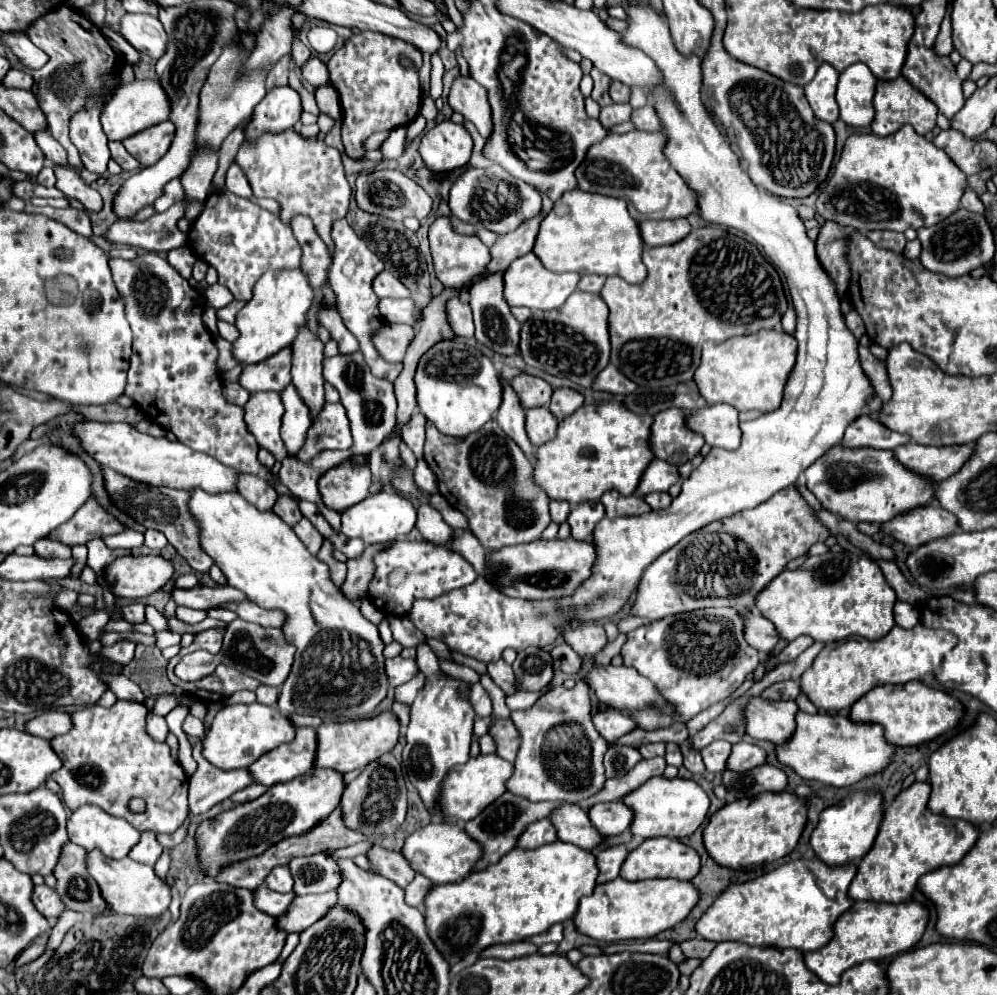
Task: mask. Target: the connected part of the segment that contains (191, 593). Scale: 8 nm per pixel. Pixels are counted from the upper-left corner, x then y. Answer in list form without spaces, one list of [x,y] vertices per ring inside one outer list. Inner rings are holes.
[[[193,587],[193,589],[173,589],[171,597],[177,605],[185,605],[191,609],[209,609],[215,605],[221,605],[225,601],[241,601],[245,595],[237,591],[235,587]]]

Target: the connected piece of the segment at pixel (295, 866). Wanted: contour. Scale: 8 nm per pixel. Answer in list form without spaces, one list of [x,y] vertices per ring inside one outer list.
[[[309,855],[297,857],[289,863],[291,875],[295,879],[295,893],[309,895],[309,893],[327,893],[337,889],[343,881],[343,871],[337,861],[329,855]]]

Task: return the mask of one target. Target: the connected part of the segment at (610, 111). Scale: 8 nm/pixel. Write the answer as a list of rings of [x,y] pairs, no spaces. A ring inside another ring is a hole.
[[[615,103],[613,107],[601,107],[601,115],[599,115],[599,121],[601,125],[605,127],[607,133],[611,133],[611,127],[613,125],[619,125],[619,123],[625,123],[631,119],[631,105],[619,105]]]

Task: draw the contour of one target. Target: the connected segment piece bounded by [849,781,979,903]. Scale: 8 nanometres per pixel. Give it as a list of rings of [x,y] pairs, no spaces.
[[[915,781],[911,787],[903,789],[885,809],[879,835],[871,851],[861,859],[857,875],[849,887],[849,895],[855,901],[907,901],[913,895],[921,875],[937,867],[961,861],[963,855],[975,845],[979,829],[965,819],[949,819],[931,813],[927,809],[929,793],[931,785],[927,781]]]

